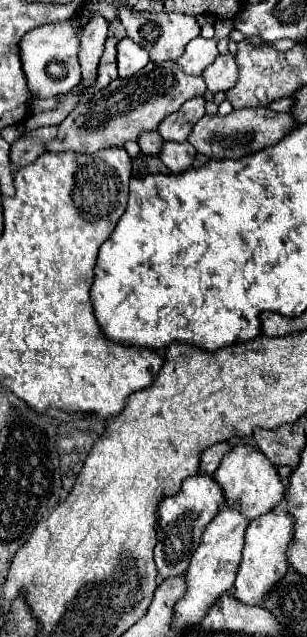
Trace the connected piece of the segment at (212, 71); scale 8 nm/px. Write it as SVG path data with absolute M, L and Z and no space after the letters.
M233 54L217 56L217 60L203 70L203 80L209 92L227 92L237 82L237 64Z

